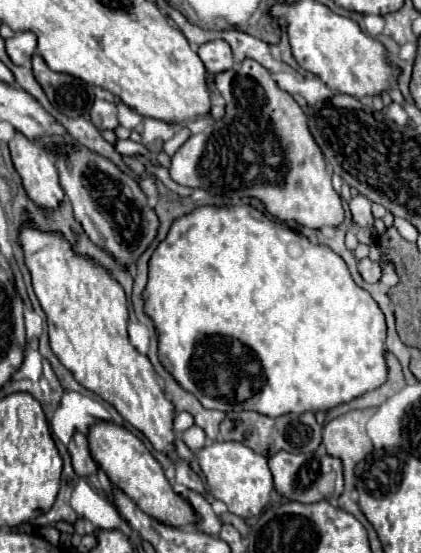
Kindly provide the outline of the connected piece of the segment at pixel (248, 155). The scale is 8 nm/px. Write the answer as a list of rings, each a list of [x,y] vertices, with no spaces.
[[[243,60],[239,66],[219,72],[215,76],[215,88],[227,102],[227,116],[223,120],[211,122],[203,132],[193,134],[175,152],[173,164],[169,168],[171,178],[181,186],[201,188],[215,196],[257,198],[281,222],[295,220],[309,228],[337,226],[343,222],[341,198],[331,186],[331,176],[327,174],[321,150],[317,148],[313,136],[309,136],[305,114],[293,96],[275,84],[275,80],[269,76],[269,70],[255,60]]]

